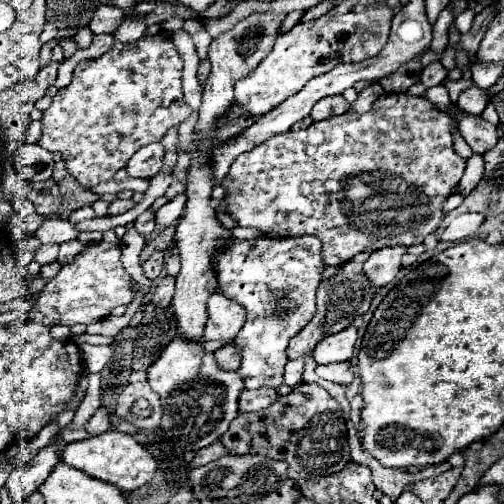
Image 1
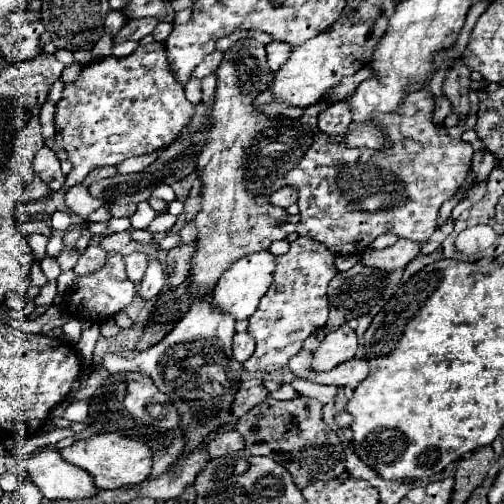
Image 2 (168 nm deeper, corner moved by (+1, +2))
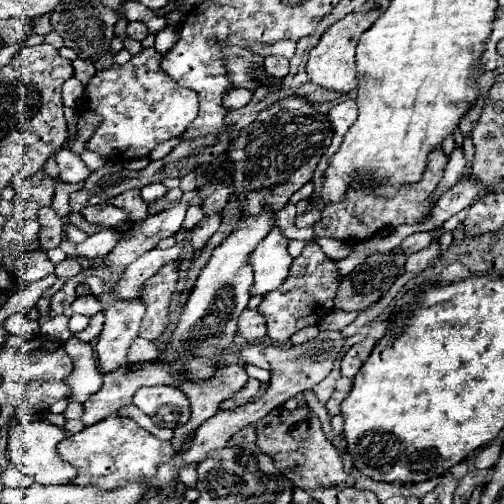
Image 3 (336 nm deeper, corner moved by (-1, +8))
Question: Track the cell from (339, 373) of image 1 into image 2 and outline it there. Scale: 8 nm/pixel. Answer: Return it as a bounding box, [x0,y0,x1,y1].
[299,358,369,388]

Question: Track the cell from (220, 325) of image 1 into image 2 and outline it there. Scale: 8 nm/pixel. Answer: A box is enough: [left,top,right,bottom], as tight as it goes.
[213,250,277,320]

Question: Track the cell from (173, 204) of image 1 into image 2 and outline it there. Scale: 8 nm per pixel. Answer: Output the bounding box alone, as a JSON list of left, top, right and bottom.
[147,212,175,234]

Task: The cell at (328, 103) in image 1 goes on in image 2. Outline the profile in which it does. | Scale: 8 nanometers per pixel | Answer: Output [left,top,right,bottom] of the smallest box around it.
[319,100,351,138]

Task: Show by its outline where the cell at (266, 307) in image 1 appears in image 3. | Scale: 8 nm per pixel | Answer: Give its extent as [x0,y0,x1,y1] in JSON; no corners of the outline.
[257,240,343,344]

